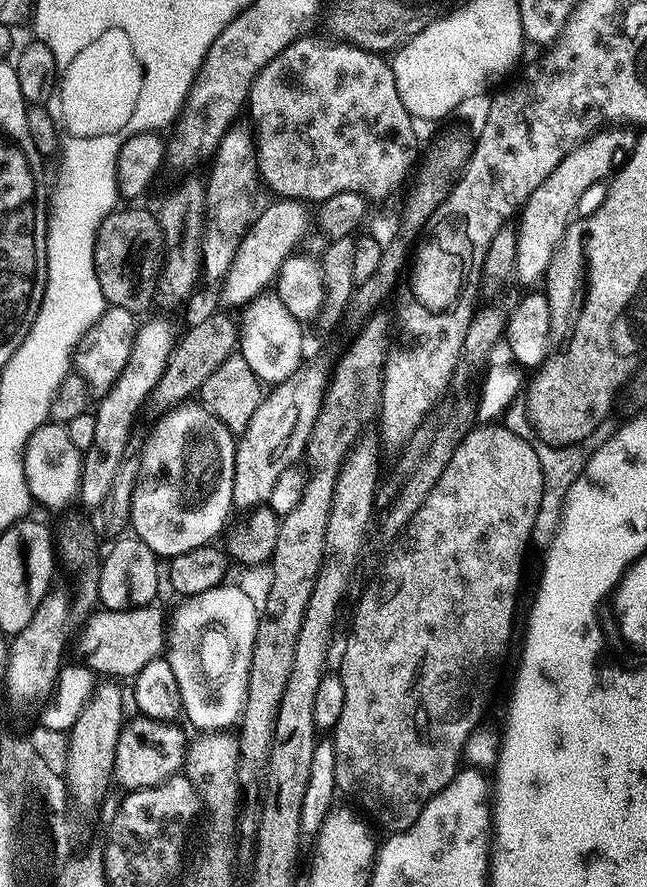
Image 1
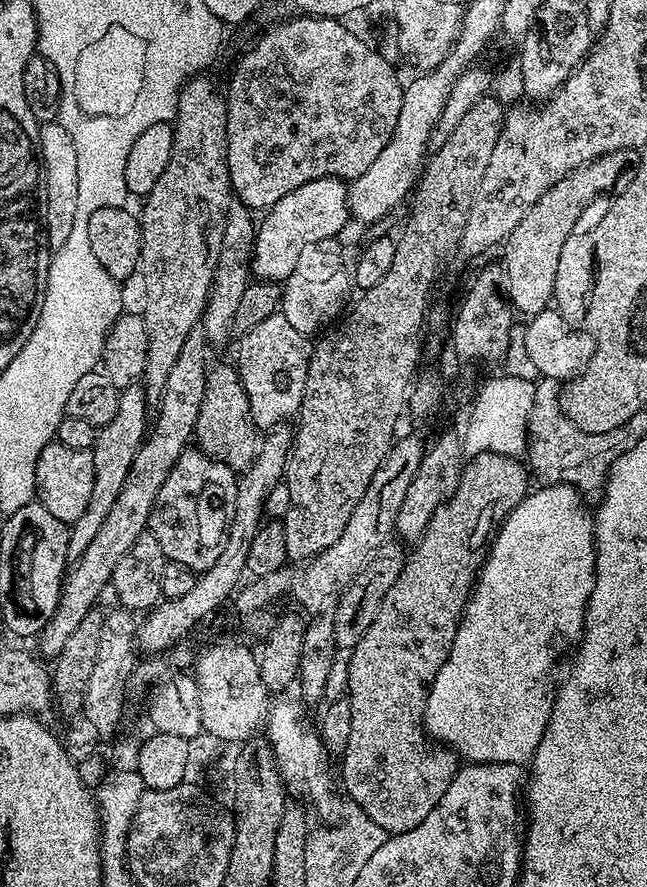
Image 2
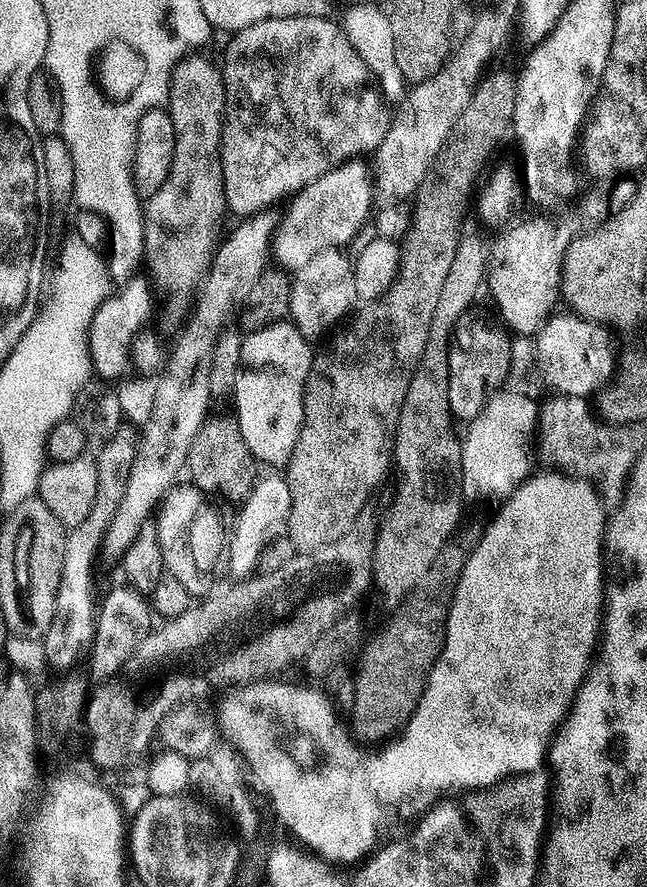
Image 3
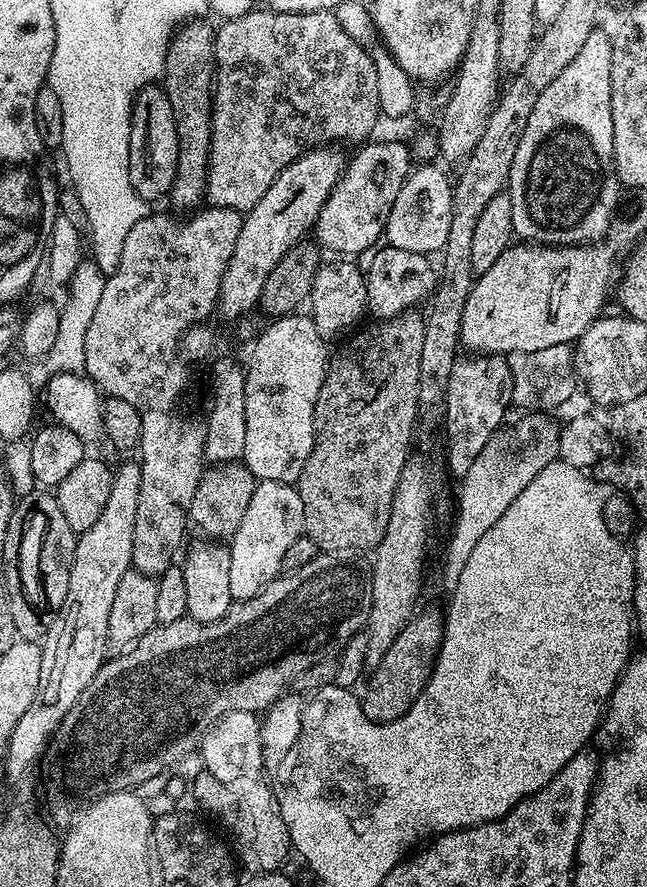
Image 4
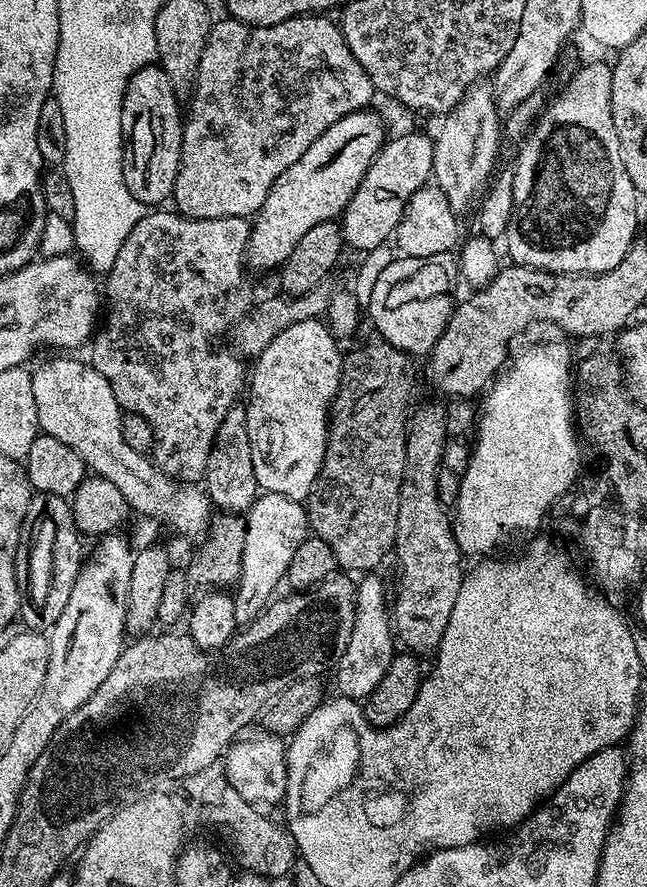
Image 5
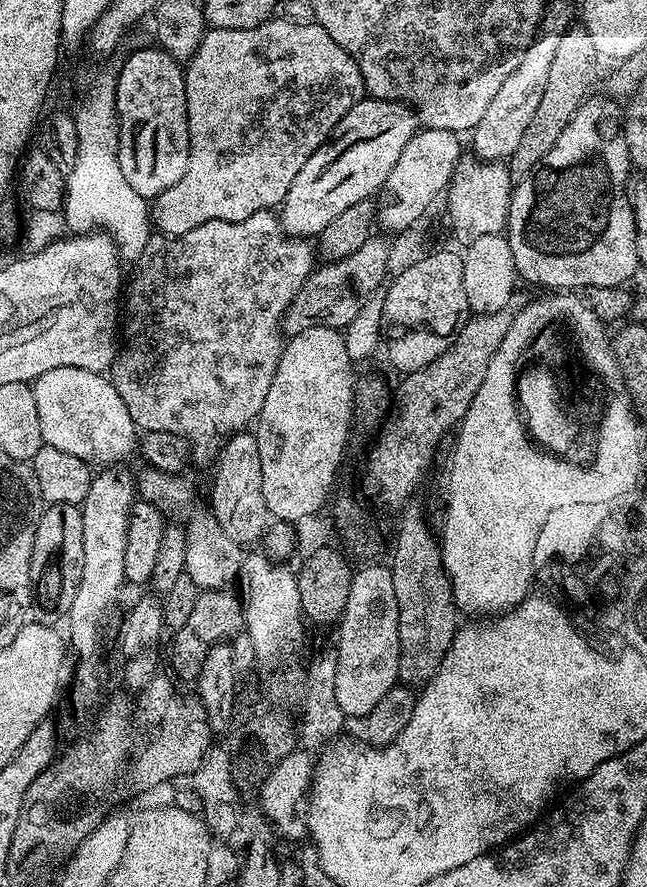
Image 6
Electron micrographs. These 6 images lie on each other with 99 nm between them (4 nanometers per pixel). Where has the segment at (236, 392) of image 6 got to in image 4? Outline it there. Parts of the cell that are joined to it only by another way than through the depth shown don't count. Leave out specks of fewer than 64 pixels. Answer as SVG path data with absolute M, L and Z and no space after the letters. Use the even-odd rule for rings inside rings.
M211 206L201 207L189 216L192 216L189 220L179 220L176 216L149 214L140 219L130 234L126 234L126 242L122 242L122 258L116 271L104 281L102 296L86 329L85 340L83 371L88 379L101 393L122 398L122 402L130 402L140 411L140 489L138 514L134 514L132 568L157 578L173 567L172 551L180 540L180 531L190 524L184 503L192 497L194 490L198 490L200 476L206 467L205 421L183 416L176 405L188 384L190 370L189 365L179 358L179 340L188 327L207 321L207 316L216 312L222 274L230 262L230 254L234 254L234 242L238 242L238 230L242 230L244 221L241 213Z

